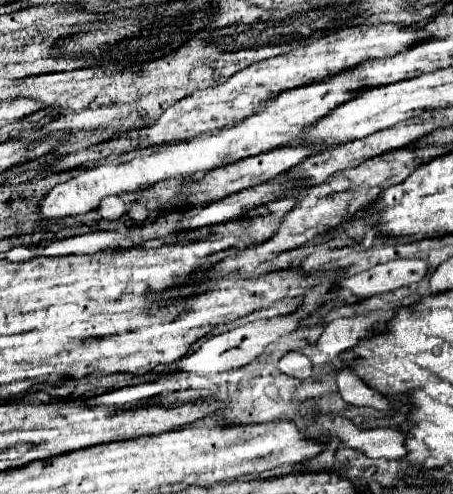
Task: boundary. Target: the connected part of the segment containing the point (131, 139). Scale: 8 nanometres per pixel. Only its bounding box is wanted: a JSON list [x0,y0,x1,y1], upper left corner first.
[49,23,432,171]

